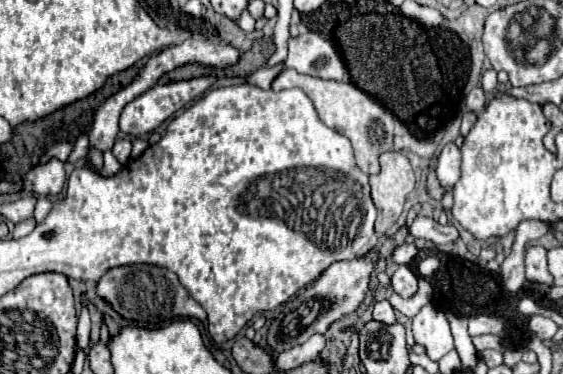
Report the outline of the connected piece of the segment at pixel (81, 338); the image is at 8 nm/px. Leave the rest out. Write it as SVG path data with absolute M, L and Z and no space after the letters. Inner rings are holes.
M87 296L81 298L81 316L79 316L79 326L77 326L77 344L87 352L89 350L89 330L91 330L91 322L89 322L89 310L87 310Z

